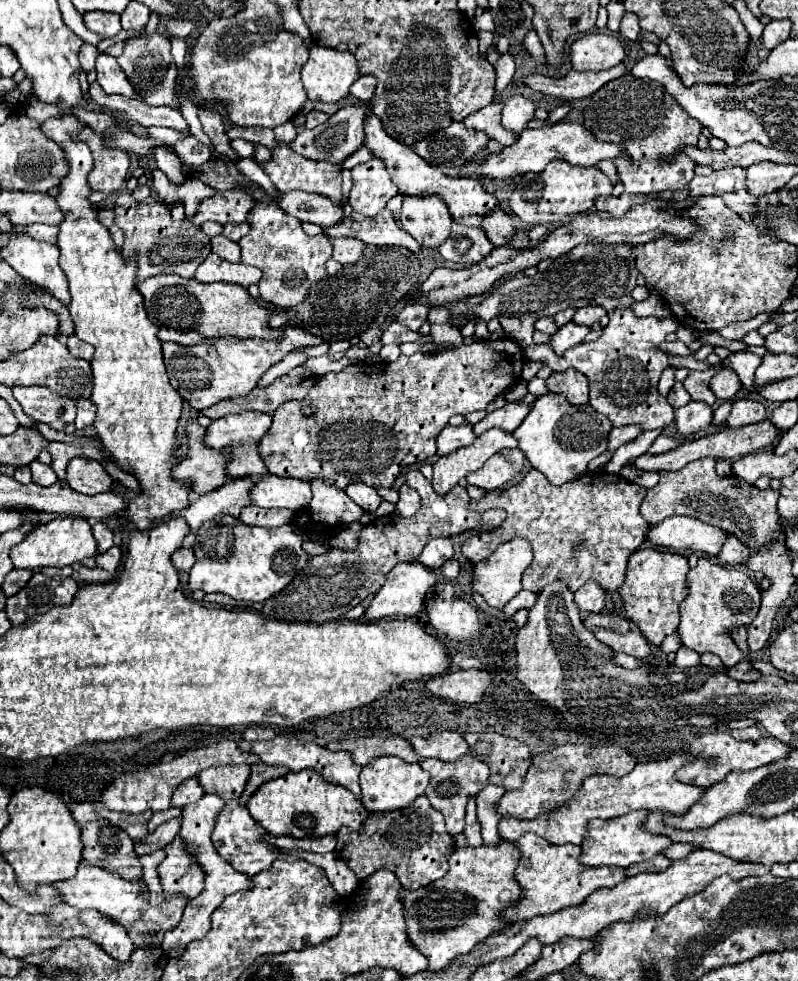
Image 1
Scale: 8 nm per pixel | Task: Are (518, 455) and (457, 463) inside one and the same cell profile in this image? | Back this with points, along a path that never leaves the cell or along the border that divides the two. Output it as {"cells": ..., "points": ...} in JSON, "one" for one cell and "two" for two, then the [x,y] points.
{"cells":"two","points":[[466,478],[470,472],[479,470],[488,458],[497,454],[500,450],[518,447]]}

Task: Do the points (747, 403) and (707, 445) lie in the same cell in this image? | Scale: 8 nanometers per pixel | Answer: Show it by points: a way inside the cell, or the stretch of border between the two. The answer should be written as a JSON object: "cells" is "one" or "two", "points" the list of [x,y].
{"cells":"two","points":[[726,426],[730,428],[741,428],[744,426],[749,426],[750,424],[757,424],[763,422],[765,419],[767,419]]}

